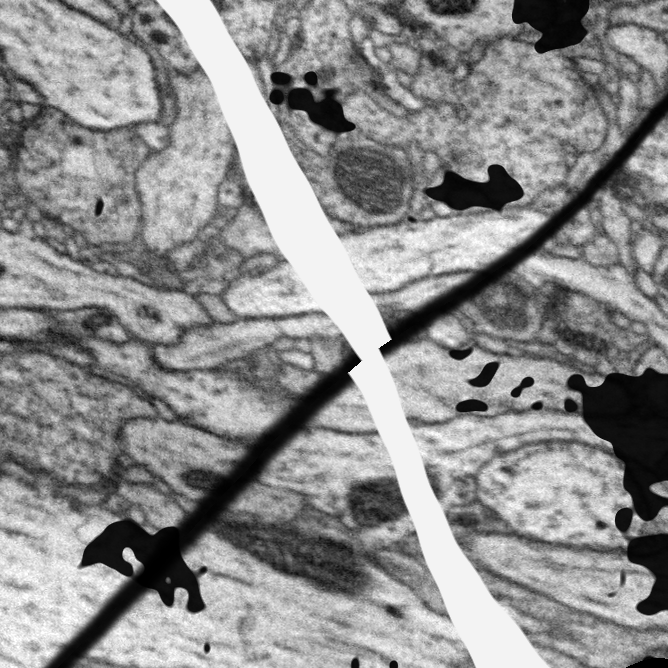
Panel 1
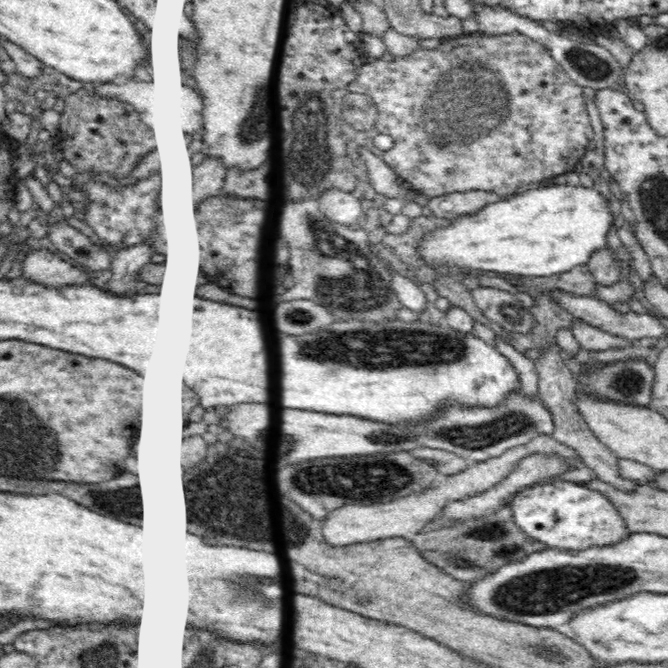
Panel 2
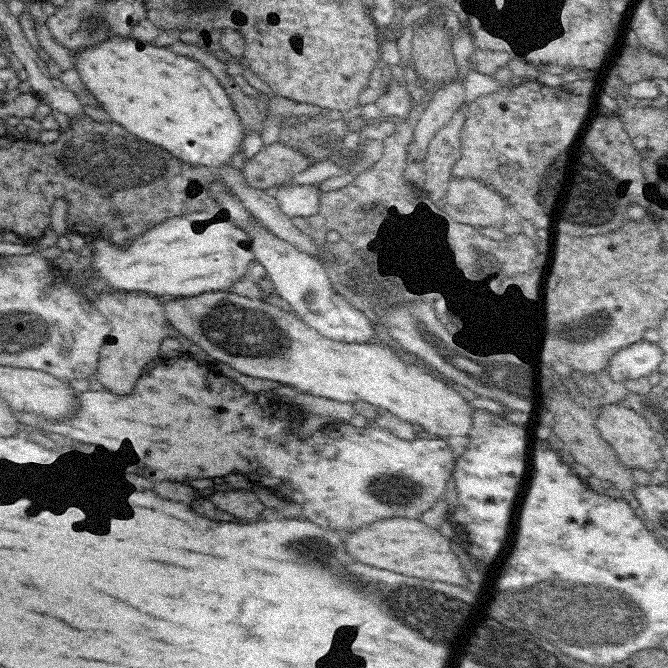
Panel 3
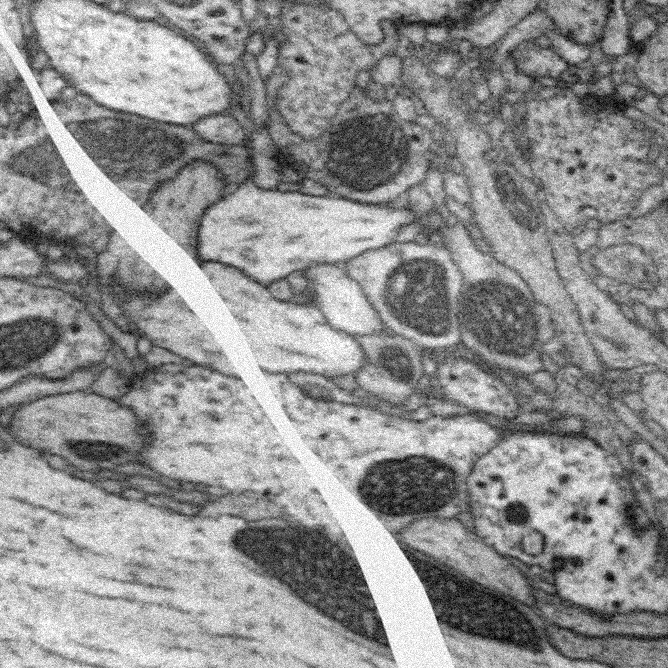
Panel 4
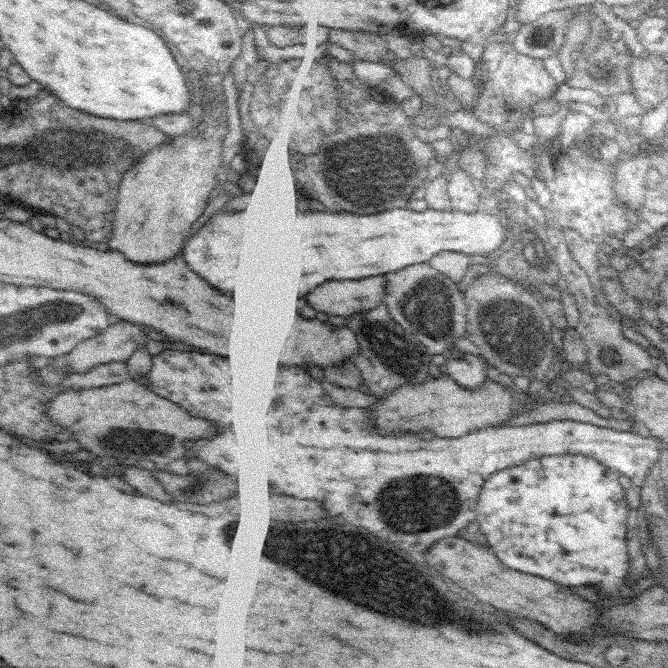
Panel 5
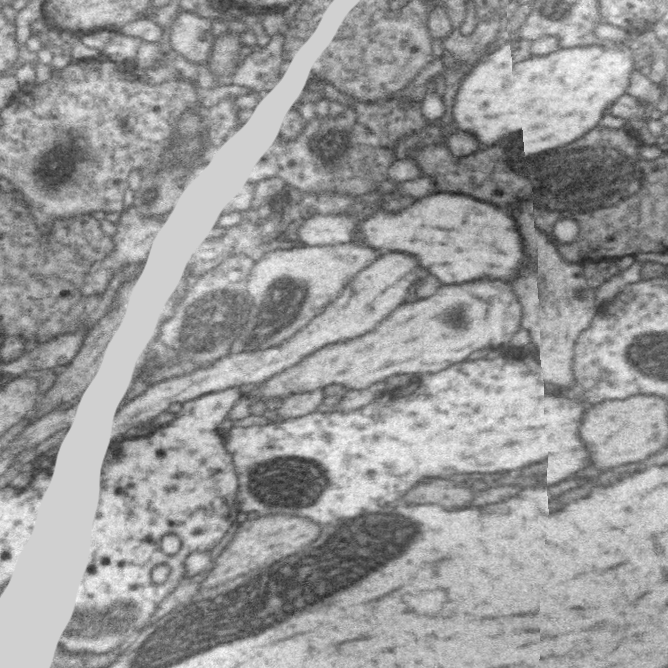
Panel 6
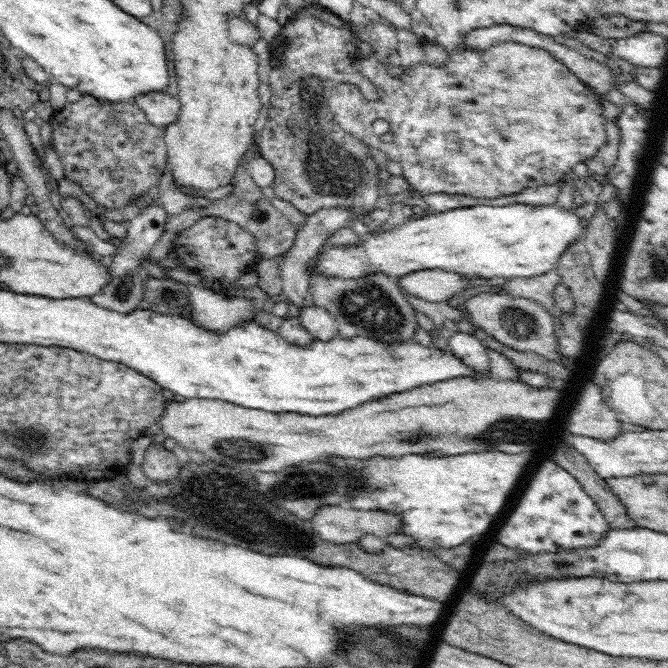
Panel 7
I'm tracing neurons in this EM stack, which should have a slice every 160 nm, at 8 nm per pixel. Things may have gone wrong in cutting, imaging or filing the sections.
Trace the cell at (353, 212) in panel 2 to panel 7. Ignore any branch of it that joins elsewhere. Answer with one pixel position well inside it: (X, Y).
(294, 272)

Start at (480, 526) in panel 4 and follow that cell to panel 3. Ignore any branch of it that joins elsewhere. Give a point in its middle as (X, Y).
(586, 576)

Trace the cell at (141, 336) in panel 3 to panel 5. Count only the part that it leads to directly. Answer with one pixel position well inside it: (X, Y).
(167, 191)

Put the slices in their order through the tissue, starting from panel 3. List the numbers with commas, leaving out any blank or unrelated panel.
3, 6, 4, 5, 1, 7, 2

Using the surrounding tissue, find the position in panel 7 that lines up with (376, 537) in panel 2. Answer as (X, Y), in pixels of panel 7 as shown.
(392, 542)

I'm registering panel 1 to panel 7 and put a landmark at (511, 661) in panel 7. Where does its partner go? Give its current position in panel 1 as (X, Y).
(555, 643)

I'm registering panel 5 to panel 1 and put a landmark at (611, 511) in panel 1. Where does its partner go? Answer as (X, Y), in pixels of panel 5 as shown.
(601, 536)

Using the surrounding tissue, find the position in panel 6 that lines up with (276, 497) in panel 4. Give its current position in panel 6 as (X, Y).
(395, 485)

